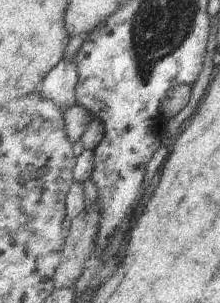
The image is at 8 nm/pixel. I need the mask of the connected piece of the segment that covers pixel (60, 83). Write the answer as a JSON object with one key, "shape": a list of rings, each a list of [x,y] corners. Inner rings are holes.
{"shape":[[[76,52],[71,58],[63,59],[60,64],[50,71],[40,86],[40,91],[46,100],[54,101],[64,111],[78,105],[75,93],[79,70]]]}

